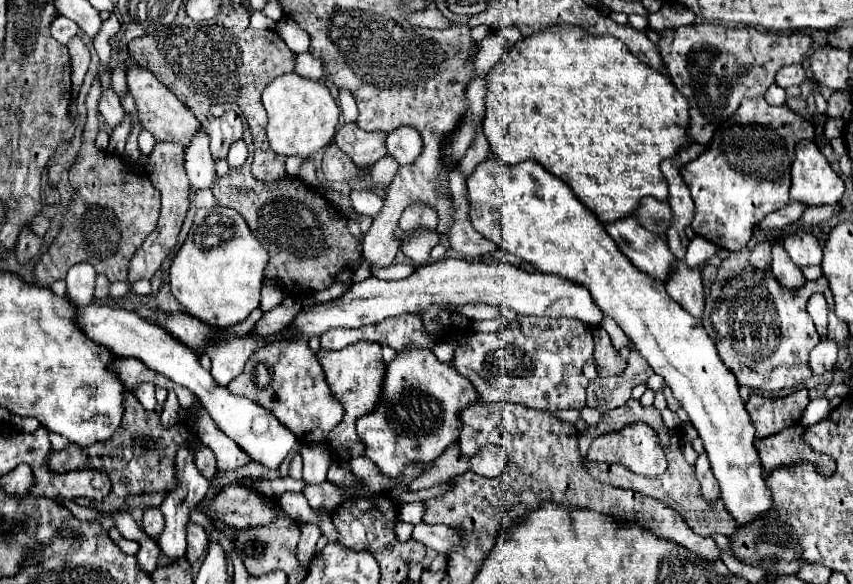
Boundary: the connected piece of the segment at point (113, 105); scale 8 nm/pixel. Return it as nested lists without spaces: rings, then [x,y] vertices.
[[[112,89],[102,91],[102,97],[98,101],[98,111],[100,111],[100,115],[104,117],[104,121],[110,127],[116,127],[122,121],[122,117],[124,117],[124,109],[122,109],[120,97]]]

